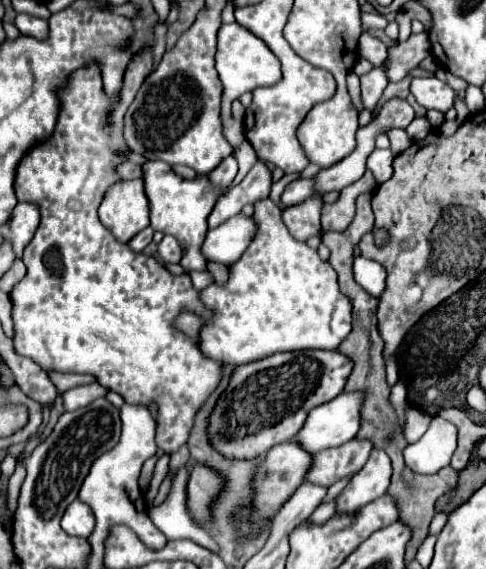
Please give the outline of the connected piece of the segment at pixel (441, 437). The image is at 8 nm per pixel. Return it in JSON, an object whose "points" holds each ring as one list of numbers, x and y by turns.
{"points":[[434,416,432,418,432,422,430,422,430,428,426,430,426,434,418,440,418,442,410,442,408,438,406,438,410,446,404,450,404,460,406,460,406,464,414,470,414,472,418,472,418,474,436,474,440,468,444,468,444,466,448,466,450,464,450,458,452,458,452,454,454,454,454,450,456,450,456,426,452,424,452,422,448,422,448,420,444,420,444,418,440,418,440,416]]}

